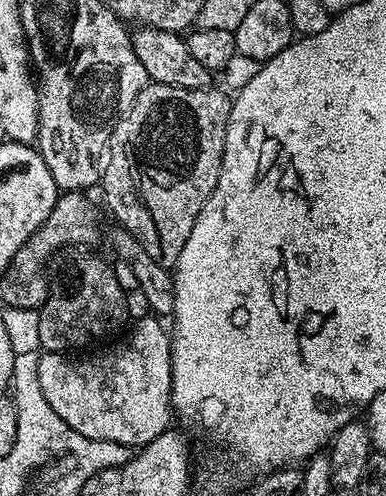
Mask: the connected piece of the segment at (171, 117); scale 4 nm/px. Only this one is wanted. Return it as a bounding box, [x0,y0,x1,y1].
[101,82,232,268]

